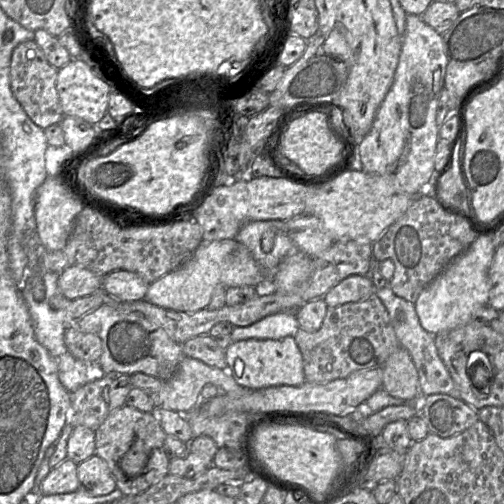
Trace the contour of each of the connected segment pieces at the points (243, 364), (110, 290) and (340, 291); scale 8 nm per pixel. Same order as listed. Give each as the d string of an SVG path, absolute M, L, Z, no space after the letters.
M293 336L279 340L246 339L232 342L225 349L227 370L235 381L250 390L271 386L298 386L305 380L303 358Z
M116 270L102 279L102 290L115 299L139 301L146 298L148 284L136 273Z
M351 275L331 288L323 299L328 308L365 300L375 292L375 286L366 275Z

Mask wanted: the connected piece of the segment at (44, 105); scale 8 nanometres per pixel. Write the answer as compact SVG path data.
M34 40L22 42L14 48L10 67L12 92L30 119L42 129L60 124L64 118L56 88L57 74L58 69L48 62Z

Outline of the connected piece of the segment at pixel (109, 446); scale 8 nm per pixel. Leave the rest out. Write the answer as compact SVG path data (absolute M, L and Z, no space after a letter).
M123 405L112 411L105 421L95 430L95 454L102 458L109 468L110 474L124 496L136 496L168 474L170 459L166 456L163 443L166 434L160 426L154 412L142 412Z

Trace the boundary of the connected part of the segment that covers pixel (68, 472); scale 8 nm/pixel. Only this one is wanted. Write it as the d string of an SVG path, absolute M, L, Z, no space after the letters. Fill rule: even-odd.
M65 459L50 470L41 482L42 495L64 494L75 492L79 488L77 466L70 459Z

